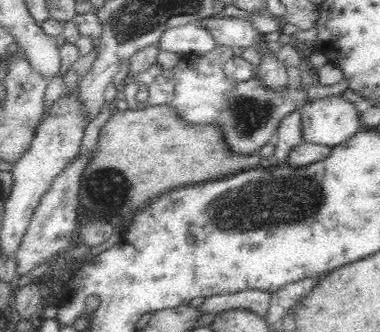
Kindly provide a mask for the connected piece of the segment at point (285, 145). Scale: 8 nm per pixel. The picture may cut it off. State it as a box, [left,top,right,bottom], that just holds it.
[275,110,303,164]

